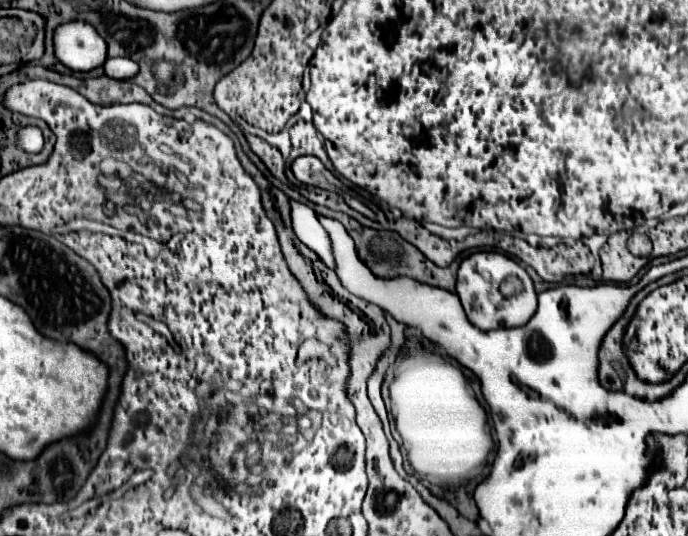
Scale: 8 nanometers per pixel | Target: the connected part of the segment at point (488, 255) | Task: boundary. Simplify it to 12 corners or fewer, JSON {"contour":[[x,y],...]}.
{"contour":[[476,252],[456,294],[480,330],[522,326],[536,292],[520,264]]}

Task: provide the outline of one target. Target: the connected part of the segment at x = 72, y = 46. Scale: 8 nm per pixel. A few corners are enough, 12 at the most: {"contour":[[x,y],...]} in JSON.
{"contour":[[84,18],[54,30],[56,58],[76,72],[106,60],[106,42]]}

